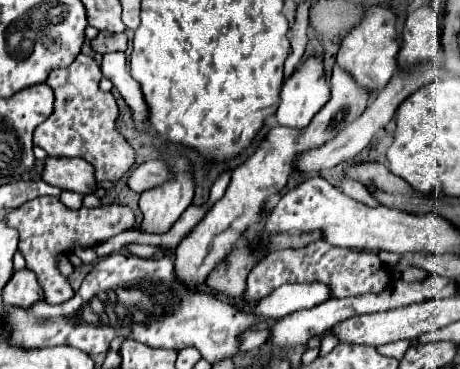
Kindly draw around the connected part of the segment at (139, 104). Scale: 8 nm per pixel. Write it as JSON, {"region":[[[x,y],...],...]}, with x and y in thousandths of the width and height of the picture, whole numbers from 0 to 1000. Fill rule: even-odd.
{"region":[[[263,138],[224,149],[220,198],[254,236],[254,247],[263,252],[272,279],[285,290],[298,344],[302,350],[320,344],[320,285],[311,274],[311,252],[302,241],[302,225],[293,225],[293,214],[280,203],[280,187],[272,176],[272,149]]]}

